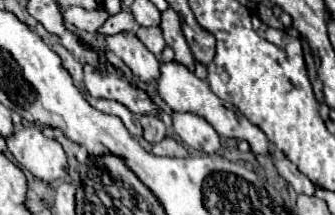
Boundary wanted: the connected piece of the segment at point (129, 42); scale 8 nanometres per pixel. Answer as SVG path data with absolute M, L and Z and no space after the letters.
M133 32L107 36L107 48L115 52L141 82L155 82L159 78L161 62L143 46Z

